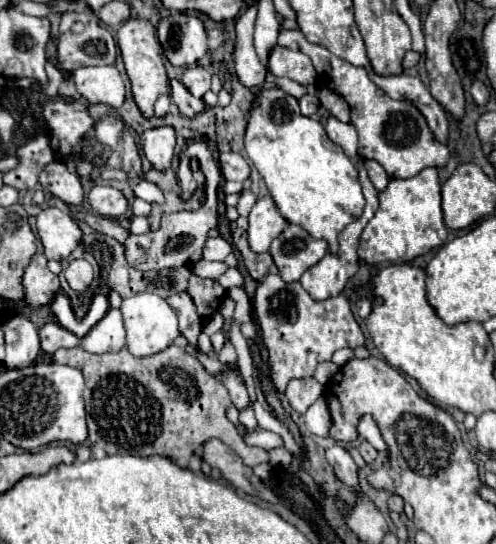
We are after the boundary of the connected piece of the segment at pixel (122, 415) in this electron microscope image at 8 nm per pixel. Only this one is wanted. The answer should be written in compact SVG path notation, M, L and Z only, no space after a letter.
M170 345L168 349L142 359L132 357L128 349L92 355L82 347L74 347L58 349L54 361L82 371L86 379L86 413L92 417L88 421L88 439L98 447L100 435L100 447L108 455L162 455L172 457L180 467L188 467L194 451L202 447L206 439L218 437L244 461L244 465L256 467L258 463L268 463L268 453L260 447L248 447L236 427L226 419L226 407L232 405L228 389L224 389L224 385L182 347Z

